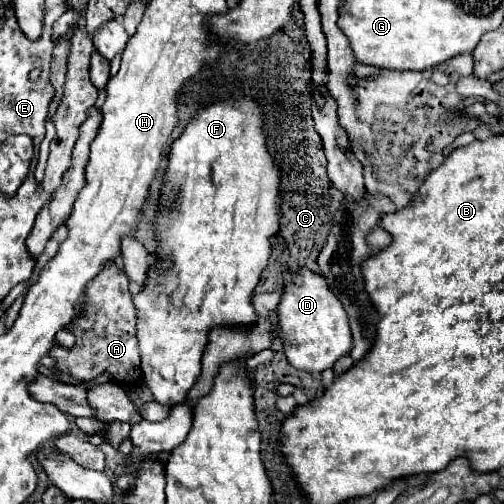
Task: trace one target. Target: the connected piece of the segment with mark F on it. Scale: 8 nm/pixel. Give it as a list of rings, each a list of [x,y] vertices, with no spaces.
[[[233,99],[213,103],[211,107],[201,109],[195,119],[185,127],[183,135],[171,145],[169,153],[169,167],[165,171],[165,181],[163,181],[163,191],[159,199],[159,217],[157,217],[157,235],[159,235],[159,247],[155,253],[155,259],[151,263],[149,277],[145,281],[145,287],[141,293],[133,299],[137,311],[141,313],[143,319],[137,319],[137,339],[139,339],[139,349],[141,349],[141,373],[145,383],[155,395],[155,401],[161,405],[177,405],[185,399],[187,391],[193,387],[199,371],[201,371],[201,355],[207,345],[207,333],[213,327],[219,325],[249,325],[255,323],[257,315],[251,305],[251,293],[255,285],[259,283],[259,275],[265,269],[269,255],[271,255],[271,243],[269,237],[277,233],[279,229],[279,169],[273,163],[271,155],[265,149],[265,133],[263,133],[263,119],[259,107],[249,101],[249,99],[239,99],[239,107],[233,107]]]

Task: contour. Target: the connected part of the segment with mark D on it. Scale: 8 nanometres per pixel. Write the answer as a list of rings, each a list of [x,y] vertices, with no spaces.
[[[295,267],[287,273],[285,291],[277,305],[279,327],[283,331],[283,351],[287,361],[301,371],[321,373],[331,369],[351,351],[349,319],[339,299],[329,291],[325,279],[307,267]]]

